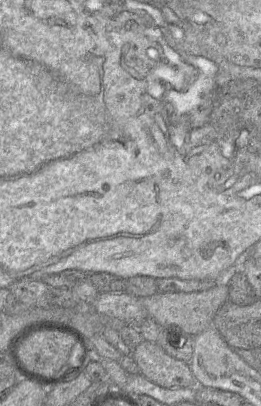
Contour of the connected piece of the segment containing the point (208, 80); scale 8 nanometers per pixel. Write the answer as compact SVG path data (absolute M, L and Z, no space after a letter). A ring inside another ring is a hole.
M194 58L193 64L198 69L197 78L184 90L177 90L165 84L167 92L163 100L169 105L171 113L179 117L191 116L195 110L204 108L204 103L211 99L216 85L218 66L207 58Z

